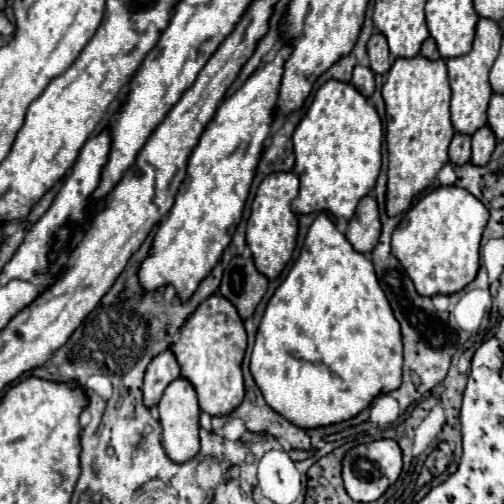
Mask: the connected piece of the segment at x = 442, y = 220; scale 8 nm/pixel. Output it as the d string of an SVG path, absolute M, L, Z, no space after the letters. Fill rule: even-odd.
M440 186L416 202L400 220L400 226L392 234L392 254L400 260L420 296L456 294L464 290L478 274L480 268L480 240L488 224L488 208L474 198L468 190L458 186Z

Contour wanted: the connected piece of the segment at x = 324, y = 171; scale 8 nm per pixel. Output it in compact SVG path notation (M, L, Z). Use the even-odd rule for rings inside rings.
M328 80L318 88L306 116L294 130L294 174L300 178L300 194L292 202L292 212L326 212L350 220L358 202L374 190L382 164L380 152L382 122L376 108L352 84Z

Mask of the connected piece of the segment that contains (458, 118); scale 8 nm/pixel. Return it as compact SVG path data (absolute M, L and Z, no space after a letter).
M480 18L472 50L464 56L446 60L448 78L450 78L450 86L452 86L450 120L452 120L454 130L464 132L464 136L472 136L478 128L486 126L486 110L488 110L488 102L492 98L488 72L490 72L490 68L492 68L492 64L500 52L500 40L502 40L502 34L500 34L498 24L494 20Z

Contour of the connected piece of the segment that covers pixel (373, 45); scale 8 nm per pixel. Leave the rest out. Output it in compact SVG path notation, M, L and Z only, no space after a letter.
M374 30L366 48L368 48L368 58L370 58L370 70L376 74L386 74L388 68L392 66L386 38L378 30Z

